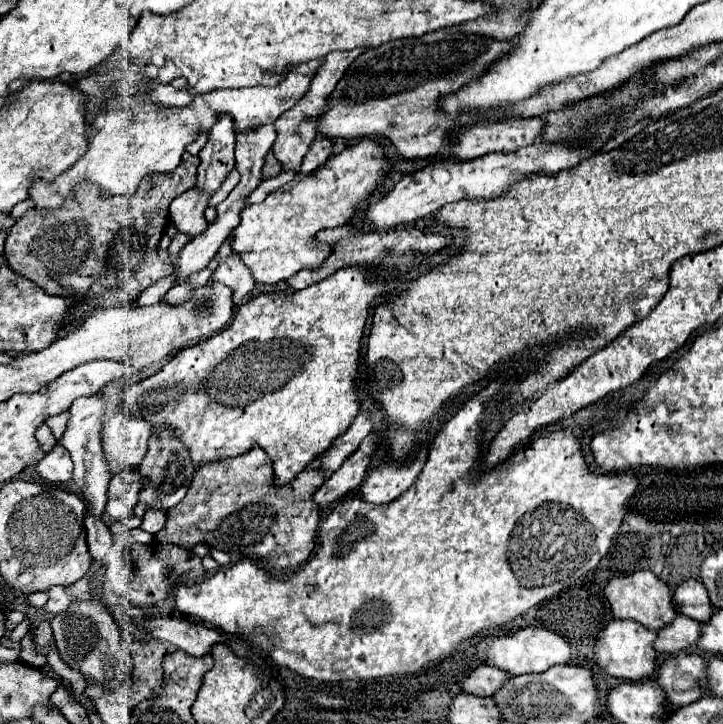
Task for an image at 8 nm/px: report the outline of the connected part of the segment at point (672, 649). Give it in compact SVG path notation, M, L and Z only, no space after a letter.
M678 614L668 628L658 630L658 638L654 648L664 654L676 654L678 650L690 648L696 644L700 636L700 624L696 620L690 620L688 616Z

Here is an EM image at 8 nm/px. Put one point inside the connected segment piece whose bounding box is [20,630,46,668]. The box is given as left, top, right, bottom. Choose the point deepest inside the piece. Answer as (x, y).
(28, 654)

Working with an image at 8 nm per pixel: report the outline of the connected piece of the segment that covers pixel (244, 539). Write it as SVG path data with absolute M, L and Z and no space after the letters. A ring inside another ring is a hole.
M256 444L256 448L244 456L202 464L184 500L168 510L168 522L164 530L156 534L156 540L182 548L206 544L242 558L264 560L272 572L292 574L316 548L320 506L312 496L322 482L324 472L310 468L300 472L286 486L272 484L272 460L268 460L266 452Z

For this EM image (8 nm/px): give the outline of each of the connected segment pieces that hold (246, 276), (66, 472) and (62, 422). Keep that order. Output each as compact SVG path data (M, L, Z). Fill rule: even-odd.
M232 252L230 256L226 256L220 266L214 270L212 282L222 282L226 286L230 286L234 290L234 304L242 304L242 298L254 288L254 280L252 280L252 272L248 272L248 266L240 260L240 256L236 256L236 252Z
M56 442L56 446L36 464L36 474L46 482L68 482L72 478L72 460L68 456L68 450Z
M68 412L56 414L56 416L52 416L52 418L48 420L48 426L52 428L52 432L54 432L56 440L60 440L60 438L62 438L62 434L64 434L64 430L66 430L66 422L68 422Z

